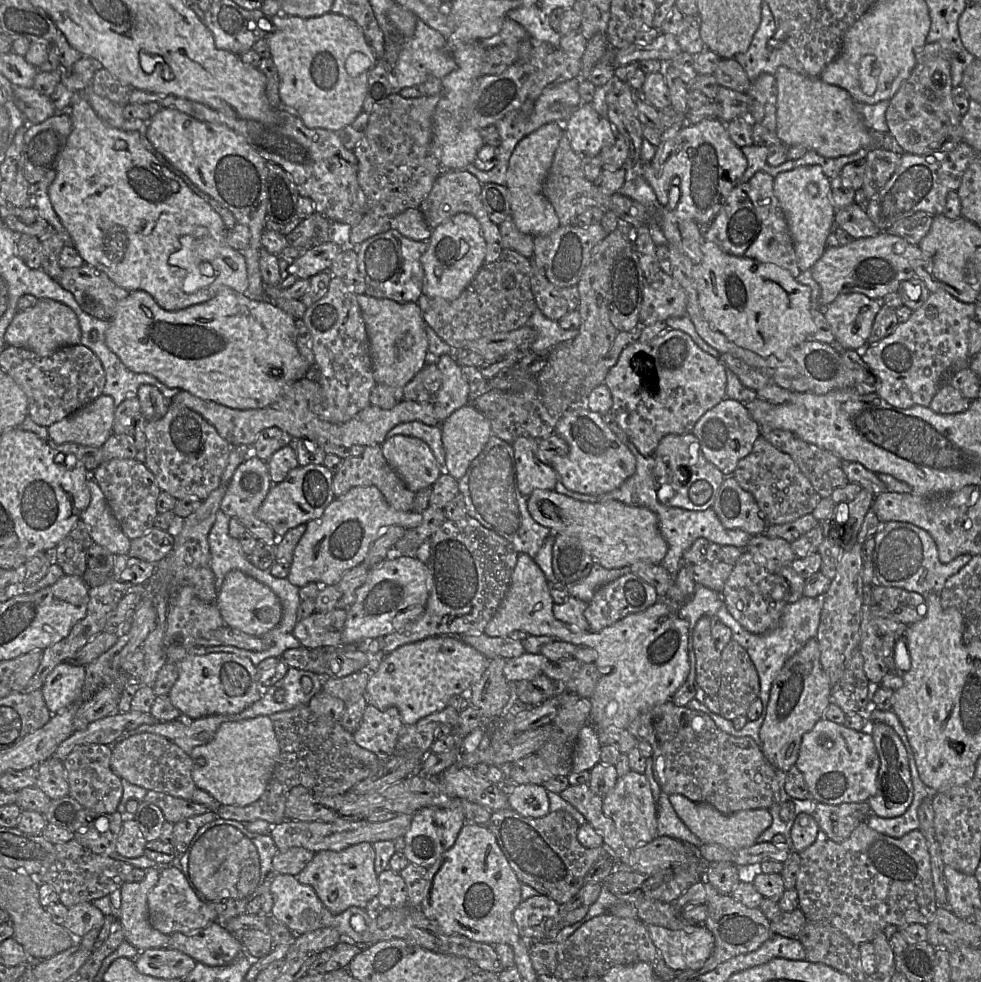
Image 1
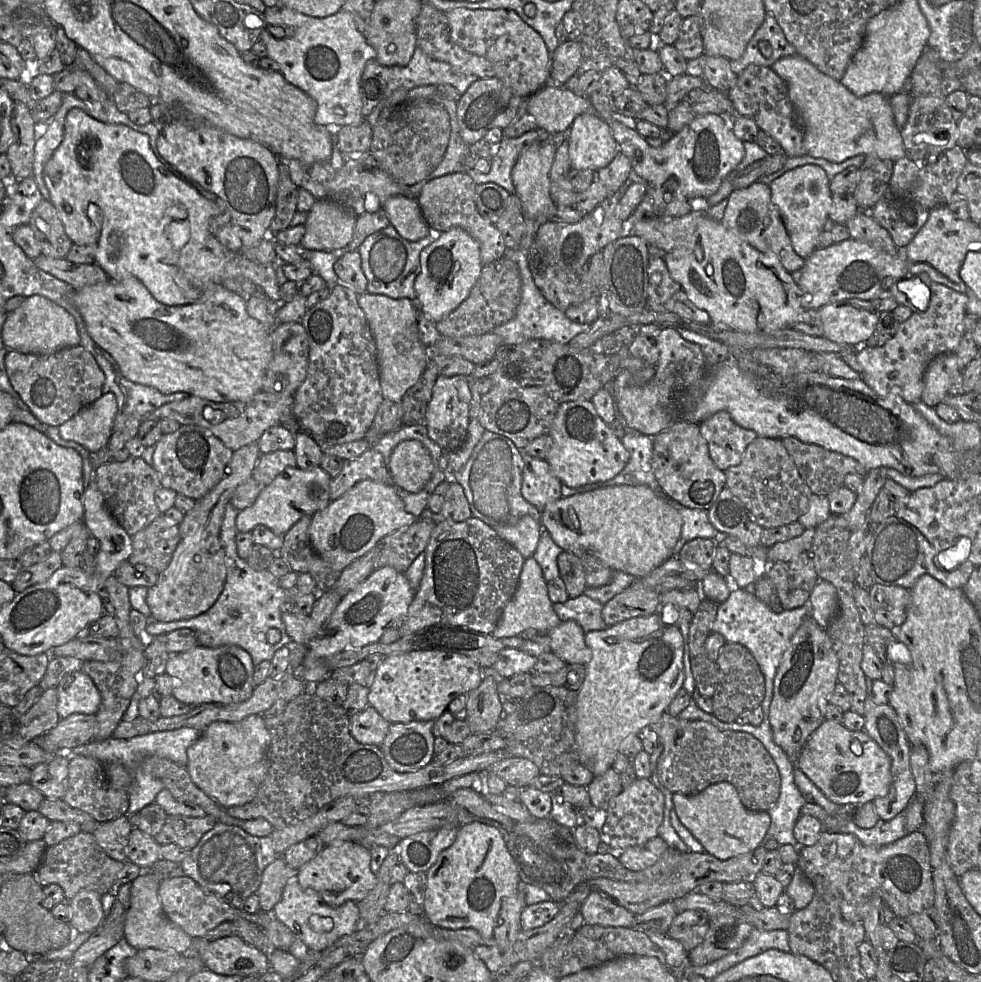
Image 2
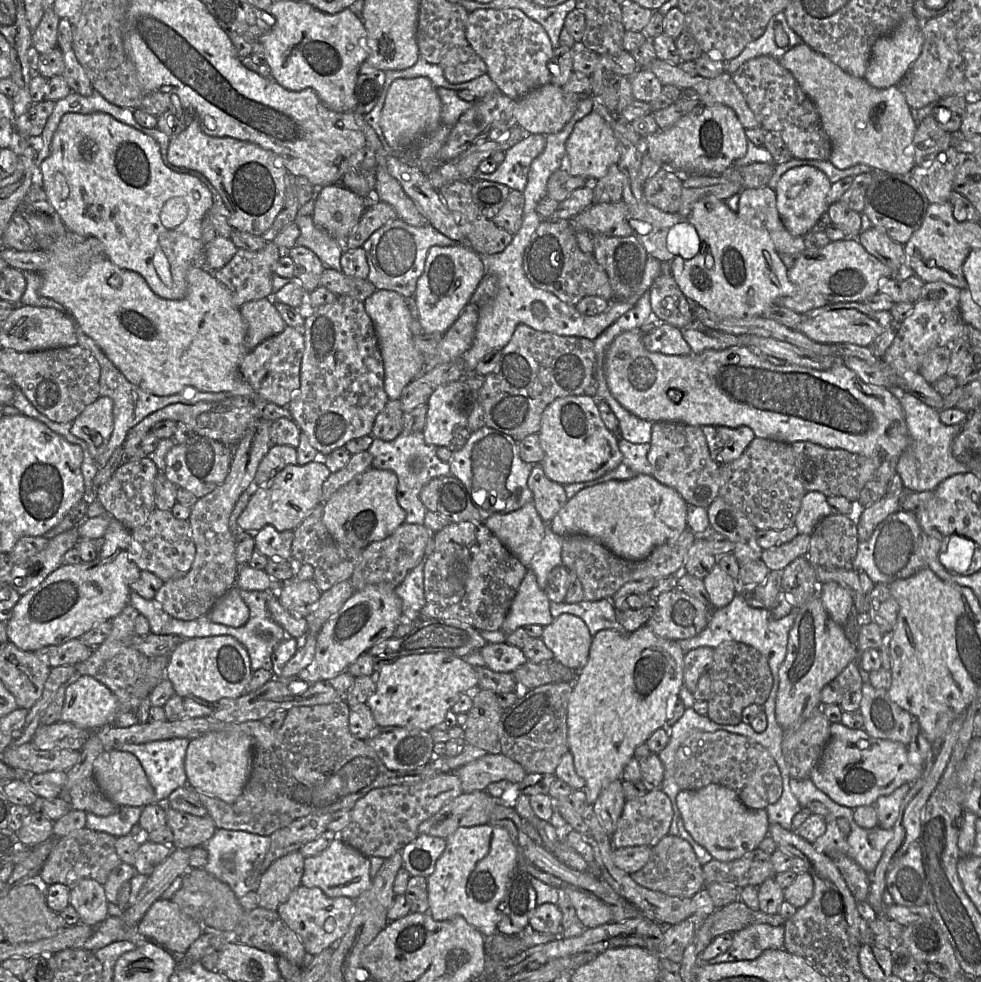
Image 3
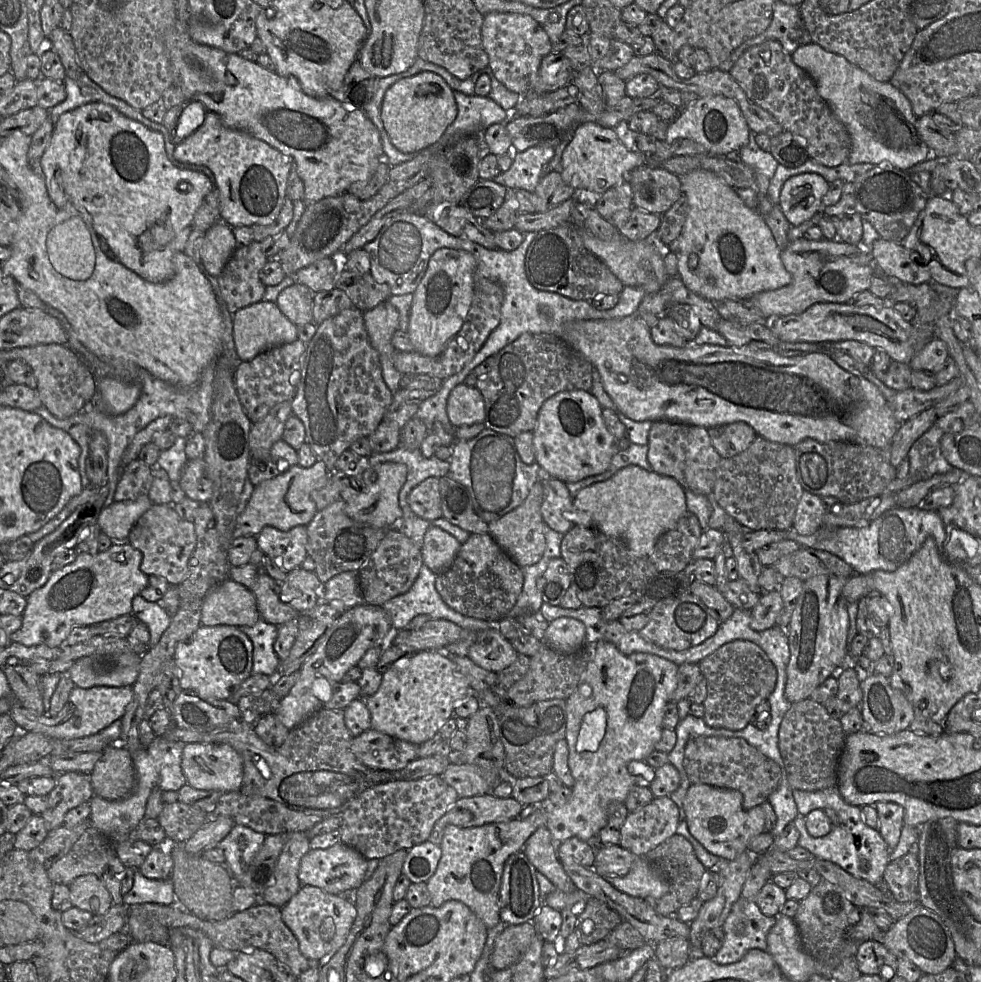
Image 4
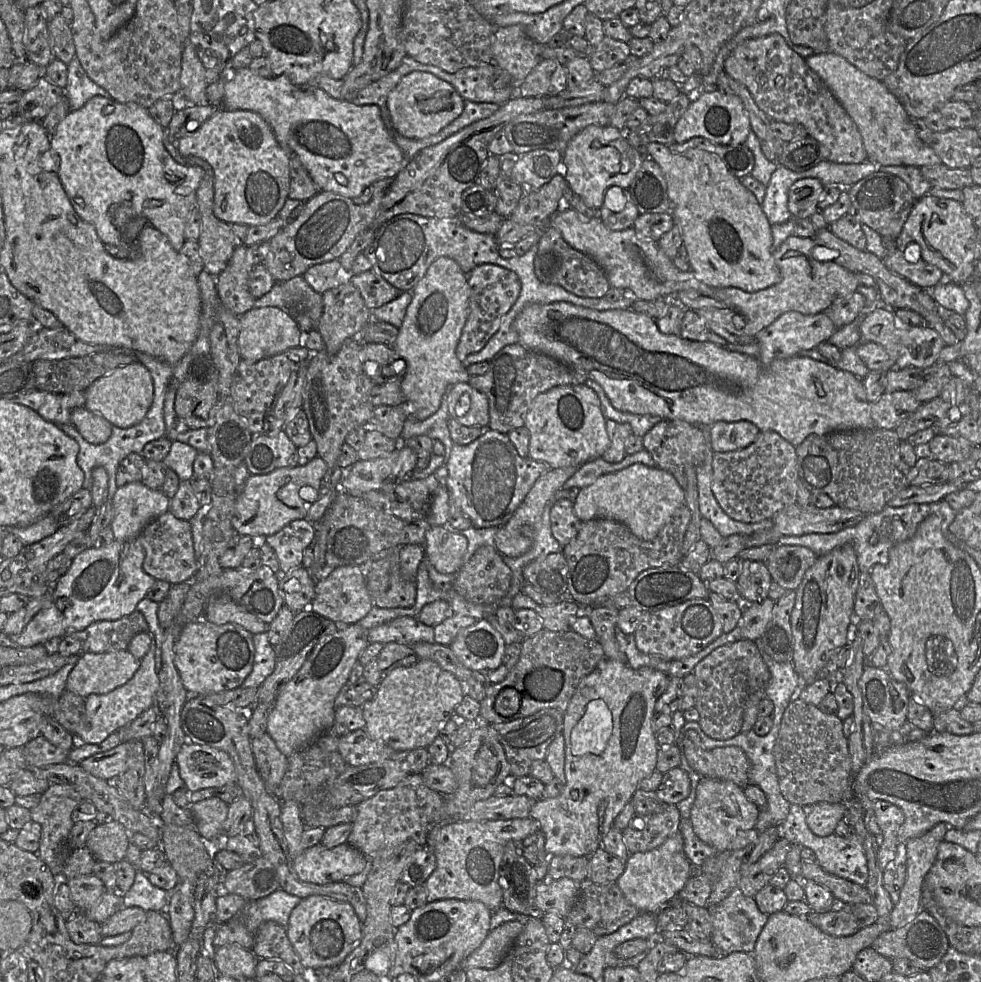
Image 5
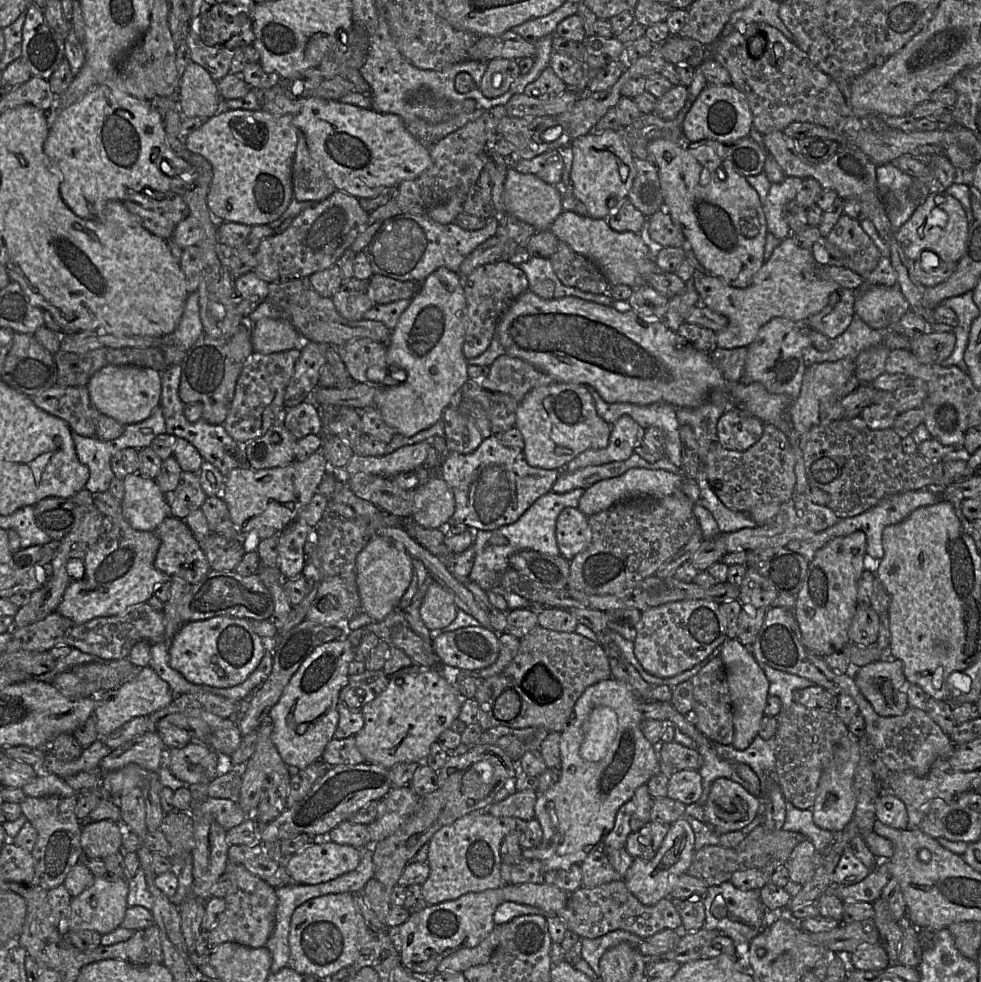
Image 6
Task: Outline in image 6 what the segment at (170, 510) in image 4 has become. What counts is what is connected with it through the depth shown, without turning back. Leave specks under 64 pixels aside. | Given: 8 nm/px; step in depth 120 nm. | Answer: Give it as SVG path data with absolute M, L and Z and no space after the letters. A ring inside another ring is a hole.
M169 516L157 526L155 533L160 539L160 546L155 557L154 566L169 578L180 577L193 585L211 570L198 541L184 520Z

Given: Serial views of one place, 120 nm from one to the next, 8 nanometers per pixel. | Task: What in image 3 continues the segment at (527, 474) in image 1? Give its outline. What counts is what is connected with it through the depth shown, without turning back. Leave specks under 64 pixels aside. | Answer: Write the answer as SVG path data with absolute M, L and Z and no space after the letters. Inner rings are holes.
M541 464L533 466L527 486L533 494L533 502L539 516L549 524L568 501L564 486L548 479Z

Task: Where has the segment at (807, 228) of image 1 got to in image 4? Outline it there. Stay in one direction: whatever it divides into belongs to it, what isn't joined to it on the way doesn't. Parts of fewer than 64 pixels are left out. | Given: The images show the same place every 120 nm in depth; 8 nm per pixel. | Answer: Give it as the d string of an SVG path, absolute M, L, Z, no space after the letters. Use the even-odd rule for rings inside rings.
M802 173L785 181L779 205L791 226L801 225L822 210L822 198L829 186L817 173Z

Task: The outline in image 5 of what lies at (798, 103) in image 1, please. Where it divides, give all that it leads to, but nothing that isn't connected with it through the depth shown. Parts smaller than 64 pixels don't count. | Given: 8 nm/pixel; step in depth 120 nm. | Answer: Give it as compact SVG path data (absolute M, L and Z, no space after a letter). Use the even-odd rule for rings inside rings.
M826 52L815 53L805 59L834 97L855 122L863 140L867 160L878 166L934 166L942 161L934 150L918 137L911 118L898 99L882 81L872 78L840 55Z

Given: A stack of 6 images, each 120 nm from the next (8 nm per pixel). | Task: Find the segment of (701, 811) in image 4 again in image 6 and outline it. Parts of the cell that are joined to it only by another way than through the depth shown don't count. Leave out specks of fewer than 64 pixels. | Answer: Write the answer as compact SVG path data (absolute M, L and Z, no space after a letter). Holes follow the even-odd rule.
M716 779L704 805L705 822L717 834L741 831L761 813L762 796L750 794L739 783Z

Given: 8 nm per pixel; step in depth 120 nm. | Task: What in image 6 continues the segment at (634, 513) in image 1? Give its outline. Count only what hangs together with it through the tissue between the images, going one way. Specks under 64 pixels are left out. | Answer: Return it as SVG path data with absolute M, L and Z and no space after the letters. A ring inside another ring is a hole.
M631 468L624 474L601 480L585 489L577 509L590 517L614 506L617 503L636 498L662 498L681 491L682 474L675 474L662 469Z

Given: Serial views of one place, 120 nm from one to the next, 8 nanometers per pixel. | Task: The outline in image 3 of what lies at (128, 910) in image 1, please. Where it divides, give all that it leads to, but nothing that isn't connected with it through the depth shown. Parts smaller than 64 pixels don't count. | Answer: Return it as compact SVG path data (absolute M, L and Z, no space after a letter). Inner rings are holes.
M159 898L137 924L140 935L175 956L182 956L203 933L202 922L191 918L169 899Z

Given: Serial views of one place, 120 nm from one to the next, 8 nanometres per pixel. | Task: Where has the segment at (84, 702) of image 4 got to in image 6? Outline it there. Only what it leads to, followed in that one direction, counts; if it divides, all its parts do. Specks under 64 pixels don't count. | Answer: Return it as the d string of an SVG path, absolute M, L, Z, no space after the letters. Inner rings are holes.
M150 666L141 668L136 677L116 689L105 691L94 697L96 697L96 707L93 716L96 718L99 738L107 736L133 718L151 715L168 706L174 699L169 684L162 680Z

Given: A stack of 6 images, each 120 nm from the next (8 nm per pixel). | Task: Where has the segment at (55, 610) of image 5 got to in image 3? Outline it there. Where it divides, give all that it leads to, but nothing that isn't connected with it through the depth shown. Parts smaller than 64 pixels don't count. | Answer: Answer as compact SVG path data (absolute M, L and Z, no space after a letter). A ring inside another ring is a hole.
M112 517L103 537L103 548L95 560L75 565L62 564L40 585L20 597L13 608L11 619L6 622L8 639L18 649L36 652L45 646L61 645L72 639L79 639L95 625L111 621L130 603L131 584L139 578L141 572L135 563L136 543L131 531Z

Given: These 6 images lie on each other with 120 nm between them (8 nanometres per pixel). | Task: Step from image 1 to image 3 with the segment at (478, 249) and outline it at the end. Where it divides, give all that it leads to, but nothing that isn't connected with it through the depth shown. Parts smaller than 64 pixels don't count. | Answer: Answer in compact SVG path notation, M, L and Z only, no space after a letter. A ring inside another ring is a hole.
M464 243L454 246L432 246L425 268L417 281L414 298L424 334L445 333L458 319L485 275L477 252Z

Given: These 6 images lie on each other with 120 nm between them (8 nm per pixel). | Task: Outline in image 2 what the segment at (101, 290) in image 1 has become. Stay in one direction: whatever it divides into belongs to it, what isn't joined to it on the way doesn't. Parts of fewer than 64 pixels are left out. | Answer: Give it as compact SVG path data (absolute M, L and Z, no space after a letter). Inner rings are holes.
M43 254L35 258L37 267L70 284L74 290L109 281L107 273L96 263L75 264L65 258L51 258Z

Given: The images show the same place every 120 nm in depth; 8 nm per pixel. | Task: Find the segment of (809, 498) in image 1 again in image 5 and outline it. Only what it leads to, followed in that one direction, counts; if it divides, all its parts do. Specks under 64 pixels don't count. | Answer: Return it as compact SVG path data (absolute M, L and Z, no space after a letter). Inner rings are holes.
M774 431L761 432L748 447L731 452L714 452L712 492L732 519L757 523L797 503L798 458L796 447Z

